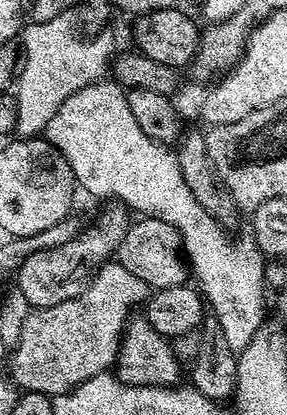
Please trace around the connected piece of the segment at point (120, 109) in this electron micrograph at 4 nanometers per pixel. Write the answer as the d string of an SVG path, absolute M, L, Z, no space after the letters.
M105 78L98 83L87 85L72 93L56 110L47 122L43 136L50 144L61 152L67 164L71 166L76 187L86 188L93 196L115 196L126 209L134 208L142 217L159 218L181 235L181 247L188 267L197 275L196 283L203 295L208 311L223 326L223 335L227 337L227 346L240 354L245 349L255 330L265 323L265 294L267 287L264 280L263 264L260 259L248 260L235 245L229 244L229 236L225 228L216 219L214 213L207 211L191 194L191 186L183 178L183 170L179 170L176 151L164 144L157 144L143 130L139 130L135 117L131 114L131 106L127 106L126 89L112 79Z

